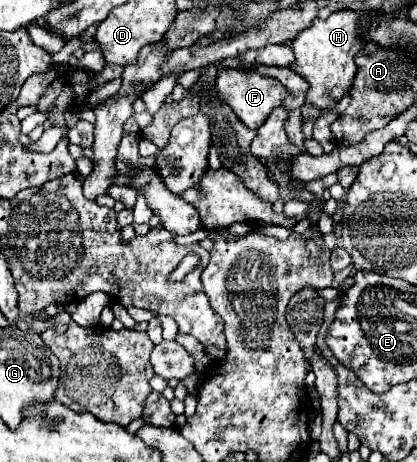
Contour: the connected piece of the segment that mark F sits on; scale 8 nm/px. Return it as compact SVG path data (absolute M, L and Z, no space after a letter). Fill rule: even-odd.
M218 68L216 78L216 90L220 98L224 98L230 108L236 112L236 116L248 126L248 128L260 128L264 120L270 116L270 112L278 106L282 106L286 92L284 86L278 80L272 80L268 76L262 76L256 70L238 70L238 68Z

